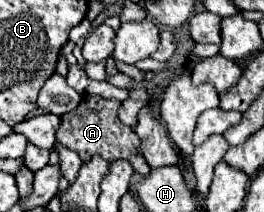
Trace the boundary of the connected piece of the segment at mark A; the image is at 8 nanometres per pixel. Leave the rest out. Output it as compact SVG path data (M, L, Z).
M84 96L82 102L74 110L60 116L60 126L56 130L56 138L58 138L58 142L66 144L68 148L74 148L84 162L90 160L90 156L94 156L94 154L100 154L108 162L122 158L122 160L130 160L132 168L136 172L140 172L142 176L146 176L150 172L150 166L146 164L146 160L140 152L140 140L130 126L126 126L118 120L116 112L118 112L118 100L114 100L114 98L108 100L102 96Z

